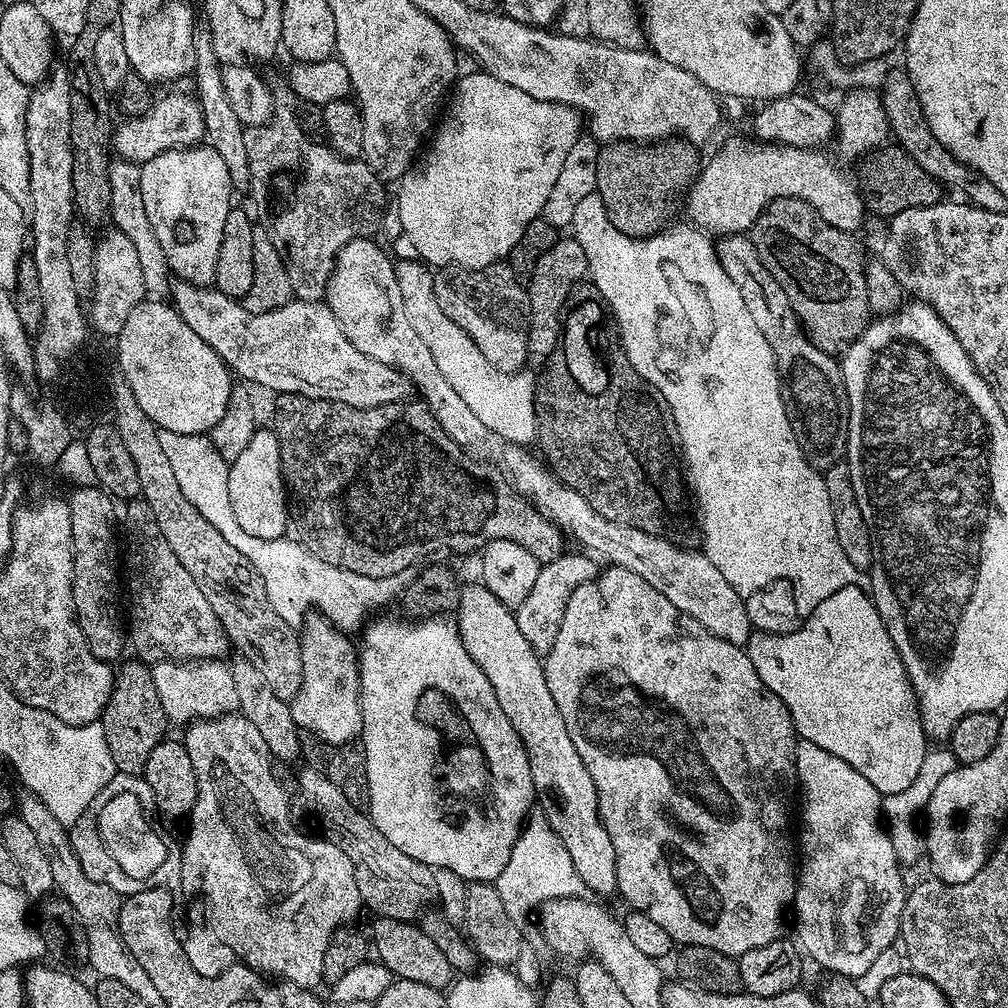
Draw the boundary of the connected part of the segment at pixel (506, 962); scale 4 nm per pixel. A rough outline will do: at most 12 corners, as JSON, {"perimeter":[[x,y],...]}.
{"perimeter":[[469,883],[467,941],[532,986],[540,960],[495,883]]}

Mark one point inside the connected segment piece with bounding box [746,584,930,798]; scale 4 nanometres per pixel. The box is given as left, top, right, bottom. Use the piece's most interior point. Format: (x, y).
(840, 675)

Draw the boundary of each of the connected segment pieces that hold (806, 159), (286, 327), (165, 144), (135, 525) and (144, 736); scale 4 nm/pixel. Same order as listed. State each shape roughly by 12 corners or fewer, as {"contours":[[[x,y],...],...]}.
{"contours":[[[728,140],[686,192],[713,237],[798,198],[843,232],[866,217],[827,151]],[[171,285],[182,322],[241,381],[373,408],[410,381],[362,354],[327,303],[250,314]],[[172,92],[114,128],[114,152],[138,165],[204,140],[195,95]],[[142,498],[122,508],[130,648],[149,665],[230,641]],[[125,659],[102,717],[116,771],[143,773],[165,739],[151,667]]]}

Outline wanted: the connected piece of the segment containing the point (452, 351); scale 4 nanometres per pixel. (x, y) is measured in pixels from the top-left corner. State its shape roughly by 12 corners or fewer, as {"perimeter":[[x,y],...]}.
{"perimeter":[[398,260],[407,318],[487,429],[534,430],[532,378],[512,378],[439,306],[431,269]]}

